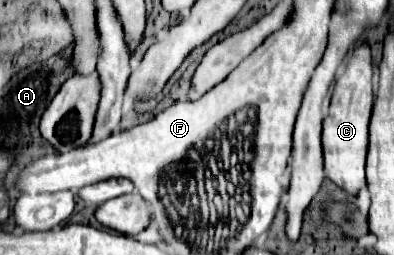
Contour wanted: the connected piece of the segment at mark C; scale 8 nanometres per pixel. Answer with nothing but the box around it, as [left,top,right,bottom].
[323,44,373,196]

